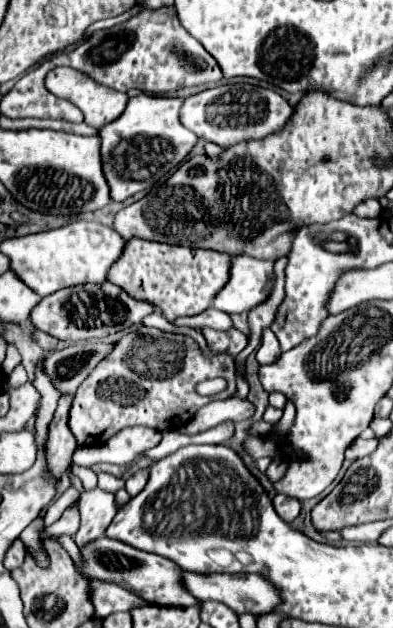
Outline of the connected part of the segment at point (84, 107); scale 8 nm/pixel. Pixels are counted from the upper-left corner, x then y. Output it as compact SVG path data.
M59 66L59 68L53 68L47 78L45 78L45 88L59 96L59 98L65 98L69 102L73 102L85 116L85 124L89 124L91 128L99 130L99 124L107 124L107 122L113 122L117 120L125 106L127 106L127 94L123 92L115 92L111 88L105 88L105 86L99 86L95 80L91 80L89 76L81 74L79 70L75 68L67 68L67 66Z

